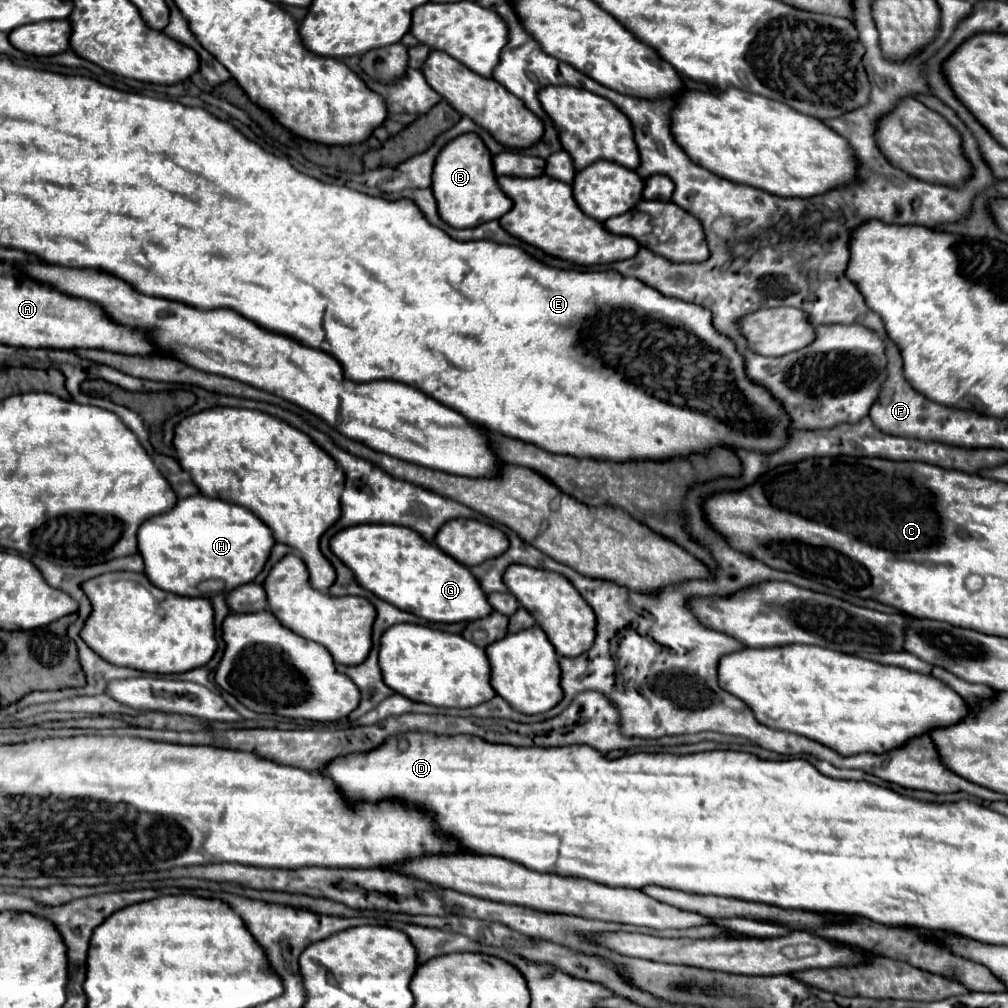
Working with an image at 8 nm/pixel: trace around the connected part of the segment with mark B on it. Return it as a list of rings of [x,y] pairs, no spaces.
[[[462,134],[440,150],[432,172],[432,192],[440,218],[454,228],[474,228],[498,220],[512,208],[512,200],[498,188],[492,172],[492,154],[476,134]]]

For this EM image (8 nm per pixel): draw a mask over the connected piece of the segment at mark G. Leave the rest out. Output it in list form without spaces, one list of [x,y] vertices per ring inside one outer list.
[[[394,524],[350,526],[332,536],[330,550],[354,572],[362,588],[418,618],[450,624],[478,620],[492,612],[472,572],[410,528]]]

